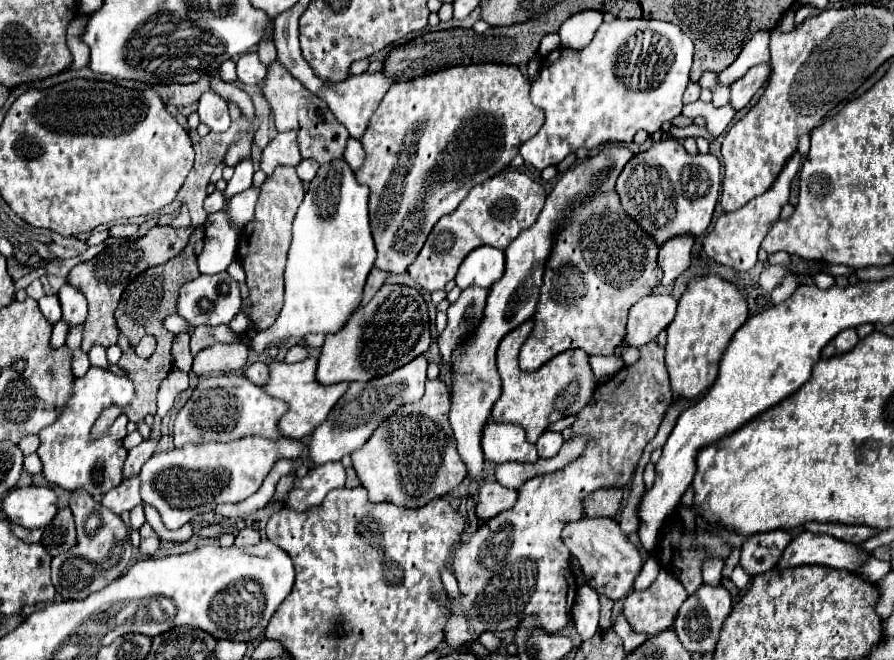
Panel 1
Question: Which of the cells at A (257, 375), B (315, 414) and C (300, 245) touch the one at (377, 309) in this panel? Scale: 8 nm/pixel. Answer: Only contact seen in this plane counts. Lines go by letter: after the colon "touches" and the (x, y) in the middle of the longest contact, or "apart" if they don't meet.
A: apart
B: touches (326, 384)
C: touches (345, 323)

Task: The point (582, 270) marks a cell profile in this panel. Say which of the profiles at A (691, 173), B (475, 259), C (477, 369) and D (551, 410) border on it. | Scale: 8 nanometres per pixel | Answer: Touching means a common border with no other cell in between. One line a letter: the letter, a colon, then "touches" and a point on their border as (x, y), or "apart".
A: touches (635, 219)
B: apart
C: touches (543, 272)
D: touches (549, 359)

